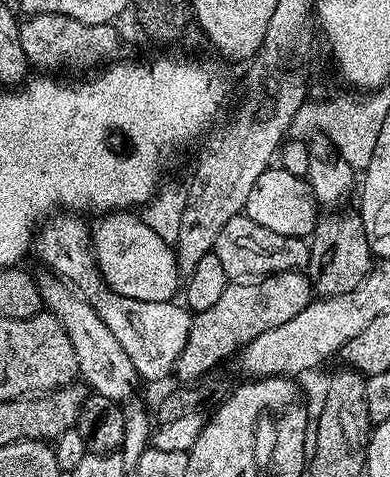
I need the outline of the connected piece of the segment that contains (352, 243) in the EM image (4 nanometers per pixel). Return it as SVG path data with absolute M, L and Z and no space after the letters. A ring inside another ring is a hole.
M357 213L342 214L335 214L335 219L326 219L323 223L321 220L320 229L315 230L309 240L310 259L306 262L305 270L310 271L313 294L324 299L350 294L372 269L370 242L364 233L362 216Z

